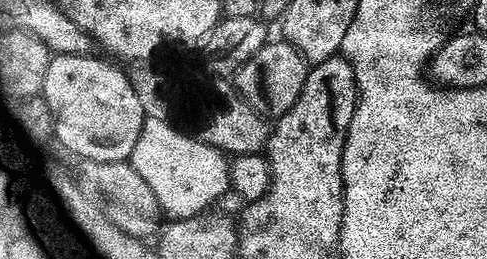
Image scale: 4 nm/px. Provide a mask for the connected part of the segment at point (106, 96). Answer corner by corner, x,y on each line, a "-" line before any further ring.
54,54
46,67
40,95
52,106
54,135
82,160
129,161
147,115
136,94
131,77
114,64
97,60
94,54
63,56

